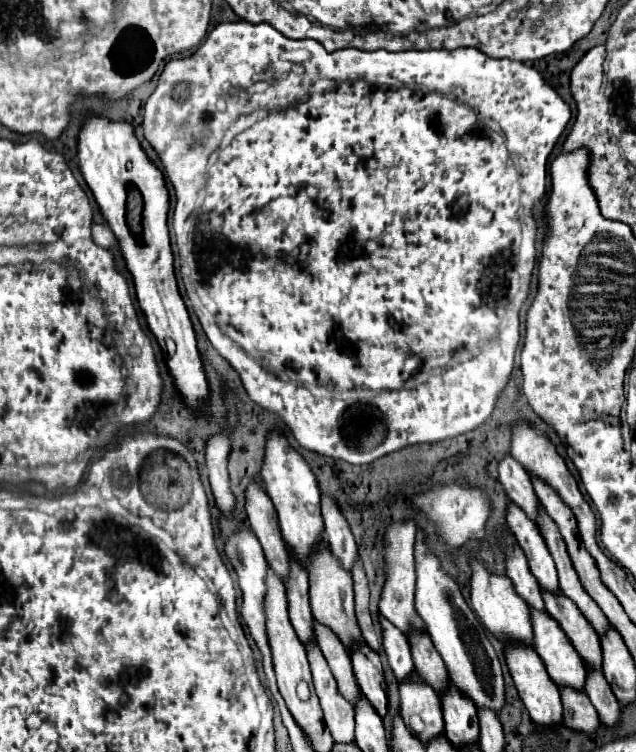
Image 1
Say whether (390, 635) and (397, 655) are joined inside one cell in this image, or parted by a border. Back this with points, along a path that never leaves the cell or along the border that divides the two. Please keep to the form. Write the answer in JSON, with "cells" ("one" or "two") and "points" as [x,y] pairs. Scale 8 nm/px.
{"cells":"one","points":[[392,645]]}

